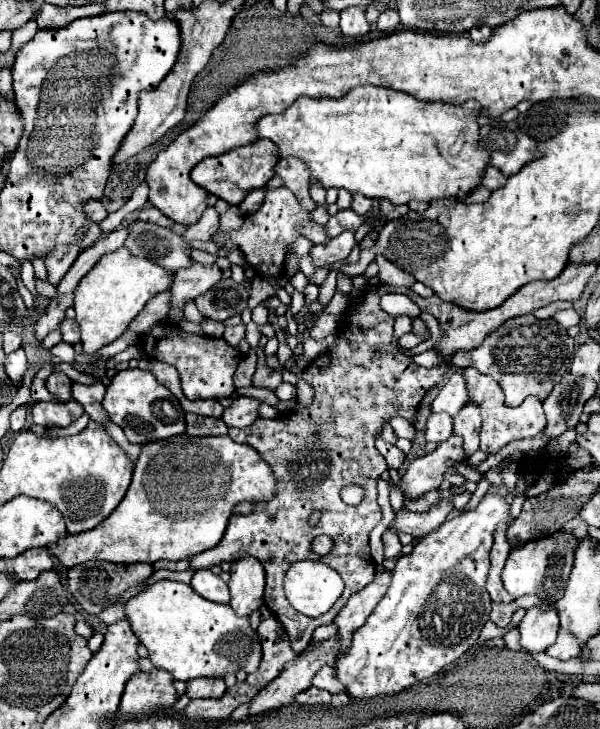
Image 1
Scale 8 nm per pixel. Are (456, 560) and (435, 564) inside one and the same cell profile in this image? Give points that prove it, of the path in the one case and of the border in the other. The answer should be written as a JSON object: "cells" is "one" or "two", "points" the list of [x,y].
{"cells":"one","points":[[445,564]]}

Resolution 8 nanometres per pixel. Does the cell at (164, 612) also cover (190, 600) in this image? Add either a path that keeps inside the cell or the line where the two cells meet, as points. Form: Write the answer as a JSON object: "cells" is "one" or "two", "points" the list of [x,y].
{"cells":"one","points":[[180,614]]}

